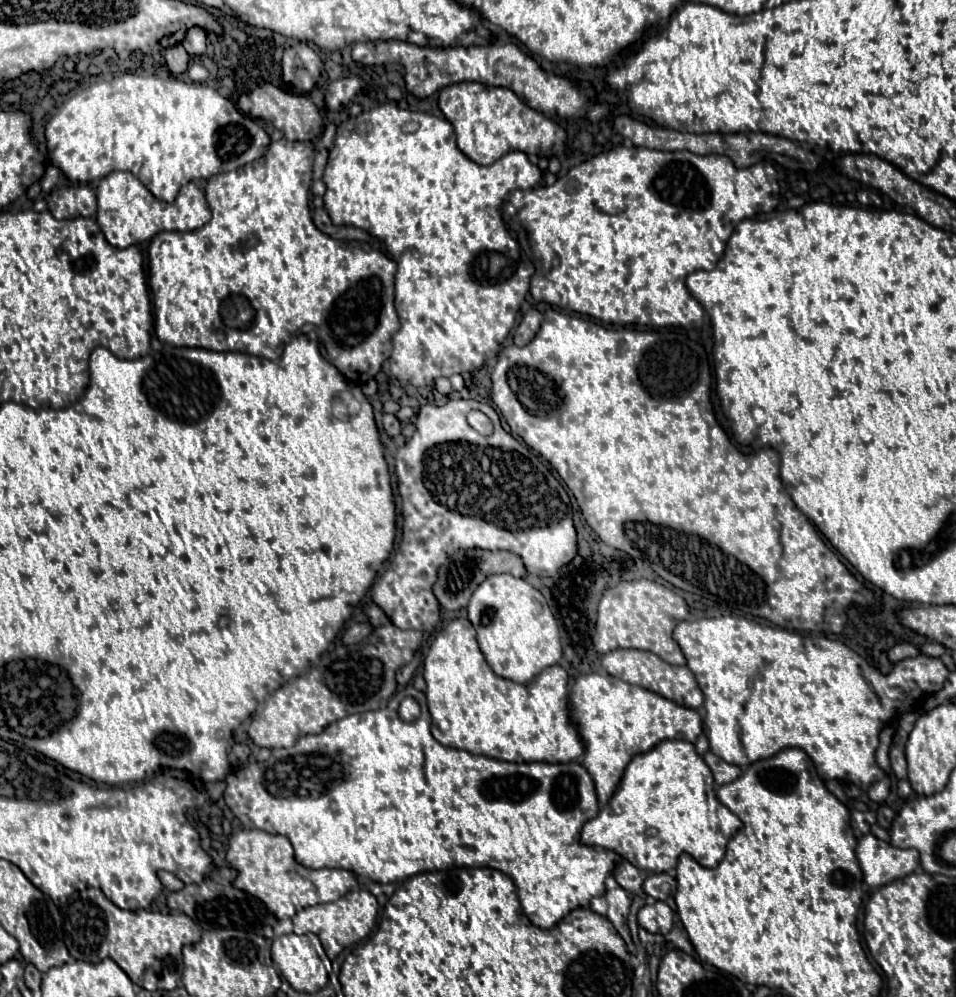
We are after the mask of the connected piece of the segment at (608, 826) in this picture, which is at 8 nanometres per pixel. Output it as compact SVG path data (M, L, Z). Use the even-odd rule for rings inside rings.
M664 740L654 750L632 758L612 800L594 820L584 824L582 842L608 848L645 871L674 869L682 852L690 854L700 866L714 868L740 826L740 818L716 798L712 772L694 744ZM650 828L656 830L656 836L646 834Z

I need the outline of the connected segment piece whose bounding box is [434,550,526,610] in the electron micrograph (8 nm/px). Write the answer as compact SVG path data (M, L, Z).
M460 550L456 552L448 564L440 566L438 570L438 582L434 584L434 596L438 598L440 606L444 610L460 610L468 604L472 592L476 590L476 586L480 582L484 582L490 574L500 574L500 572L508 572L516 578L526 578L526 568L522 566L522 558L518 558L516 554L510 554L508 550Z

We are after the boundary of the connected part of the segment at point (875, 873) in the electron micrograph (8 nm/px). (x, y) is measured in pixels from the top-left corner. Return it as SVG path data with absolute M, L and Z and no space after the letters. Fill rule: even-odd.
M864 834L857 844L856 856L868 886L886 886L920 866L918 850L890 846L872 834Z

